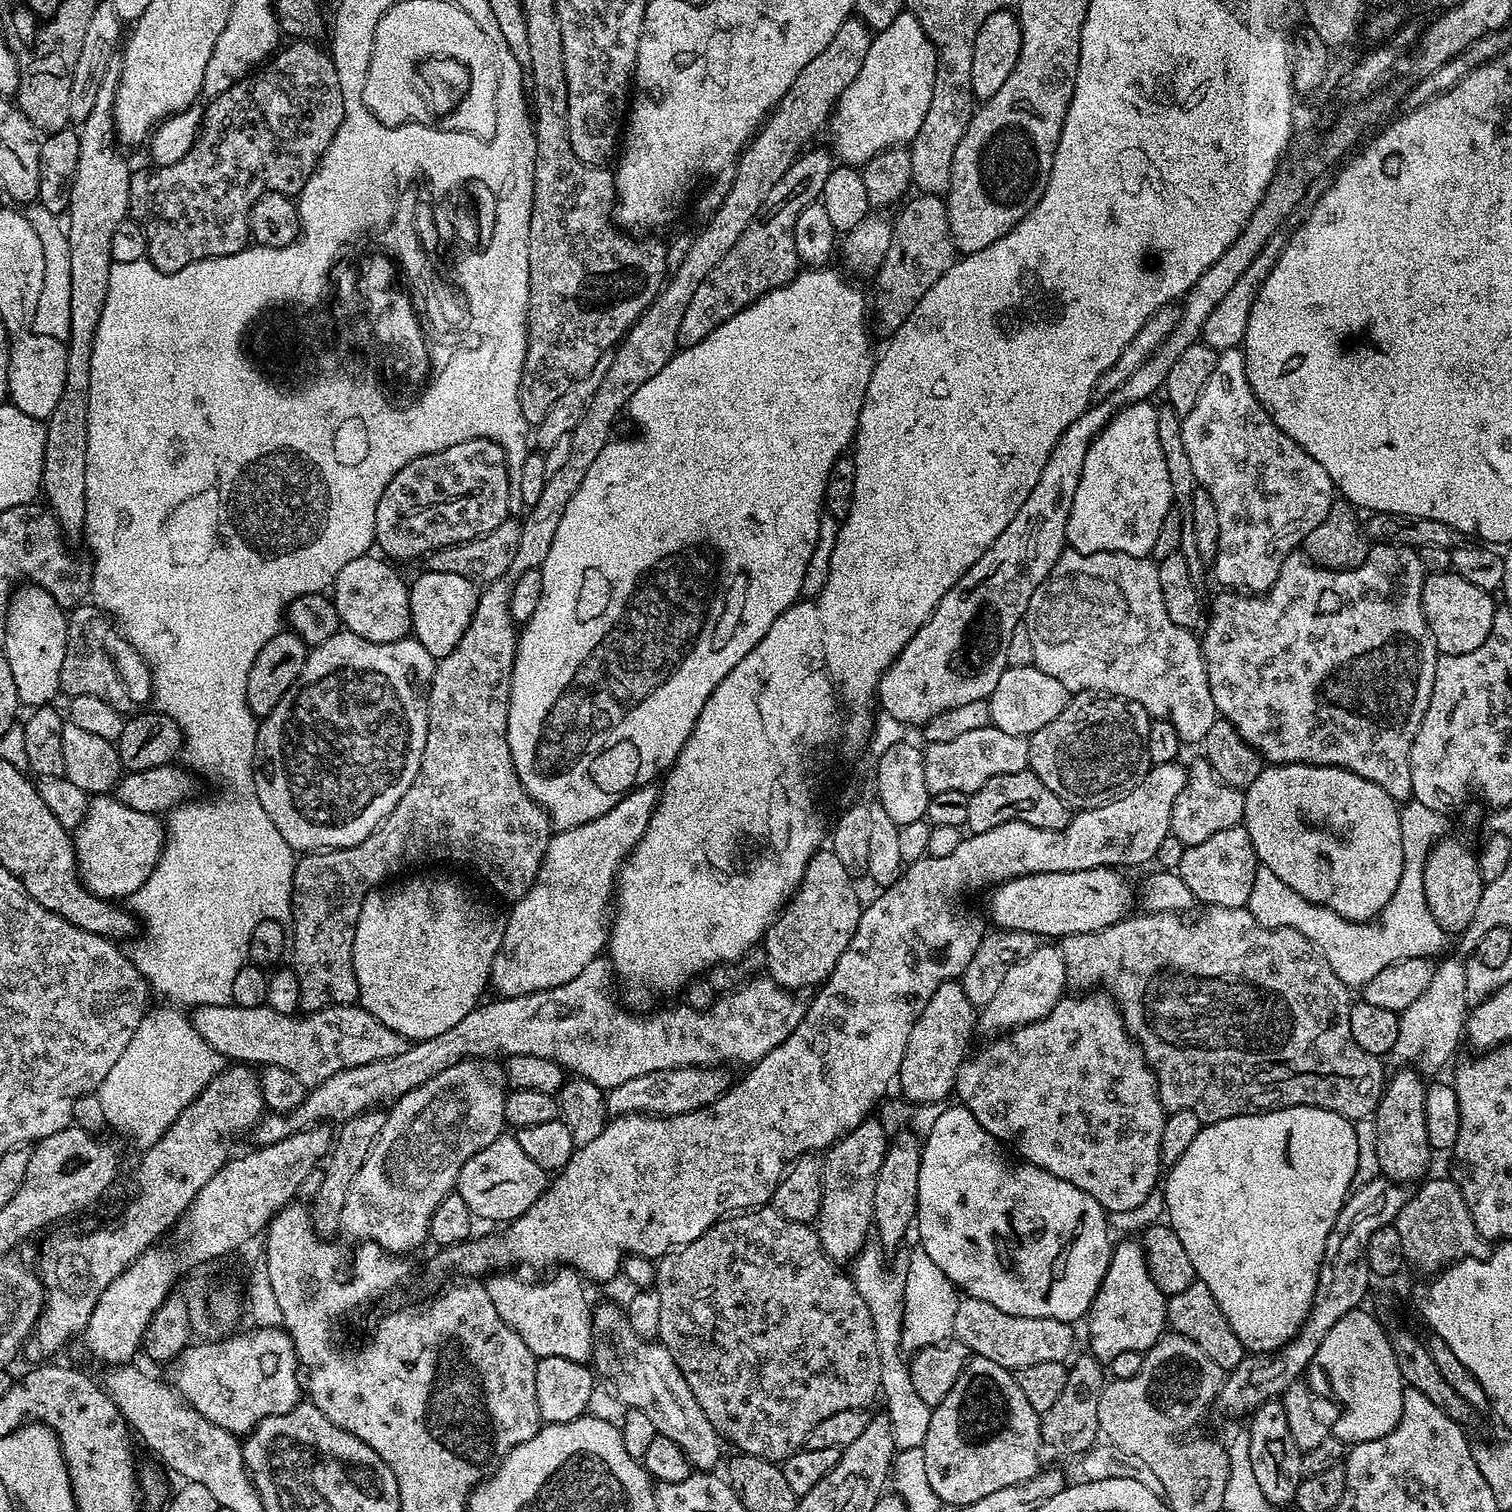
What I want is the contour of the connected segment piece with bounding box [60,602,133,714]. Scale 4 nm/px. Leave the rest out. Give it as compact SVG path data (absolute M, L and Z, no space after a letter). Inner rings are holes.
M77 603L76 607L67 613L68 637L66 638L66 658L62 658L62 674L60 675L60 692L69 696L78 694L94 694L119 712L128 714L133 711L132 696L124 684L114 684L120 678L120 672L108 653L104 643L108 640L108 624L105 613L97 608L95 603Z

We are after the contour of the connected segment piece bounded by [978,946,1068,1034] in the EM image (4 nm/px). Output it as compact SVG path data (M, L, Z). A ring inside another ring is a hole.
M1036 947L1030 958L1010 966L998 994L994 994L993 1000L986 1007L979 1009L979 1031L981 1028L984 1032L992 1032L988 1034L1003 1034L1022 1024L1033 1024L1040 1020L1050 1014L1052 1007L1065 995L1067 979L1066 966L1059 947Z

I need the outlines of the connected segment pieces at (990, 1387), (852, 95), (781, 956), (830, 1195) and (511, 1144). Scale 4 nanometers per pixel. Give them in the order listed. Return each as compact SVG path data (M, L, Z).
M973 1355L946 1398L931 1409L922 1447L929 1484L945 1505L978 1502L978 1498L986 1498L986 1494L994 1494L994 1490L1026 1482L1041 1471L1040 1416L1030 1402L1026 1402L1022 1390L1018 1390L1018 1382L1009 1369L998 1366L998 1362L990 1362L990 1358Z
M905 10L894 18L894 22L890 22L890 26L886 26L886 30L873 35L866 62L862 62L862 70L850 82L850 86L846 86L834 105L830 127L832 126L831 147L834 149L835 159L848 166L862 166L887 148L904 146L911 142L926 118L926 110L930 110L935 77L936 48L929 42L918 18Z
M818 850L812 855L799 889L764 933L767 975L775 984L789 990L815 989L838 966L838 958L854 938L862 911L862 900L860 904L852 880L831 850Z
M869 1118L840 1137L823 1157L822 1206L814 1227L822 1250L837 1266L854 1261L870 1239L874 1228L874 1190L889 1143L890 1132L883 1119Z
M502 1134L465 1162L460 1177L456 1179L455 1191L466 1202L473 1217L511 1222L534 1206L545 1187L544 1169L534 1162L534 1158L530 1158L530 1154L526 1154L526 1150L522 1150L522 1146L518 1146L515 1135Z

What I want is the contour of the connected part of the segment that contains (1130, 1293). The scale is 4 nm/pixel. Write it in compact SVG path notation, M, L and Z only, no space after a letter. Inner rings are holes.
M1124 1238L1112 1249L1108 1273L1102 1278L1100 1288L1092 1299L1086 1316L1088 1344L1091 1355L1101 1362L1111 1362L1126 1350L1145 1353L1165 1335L1168 1322L1166 1297L1148 1273L1144 1249L1132 1238Z

